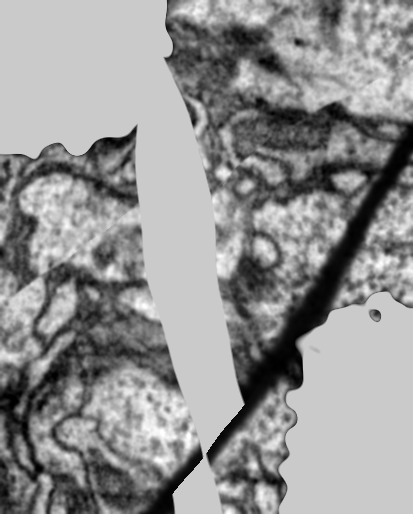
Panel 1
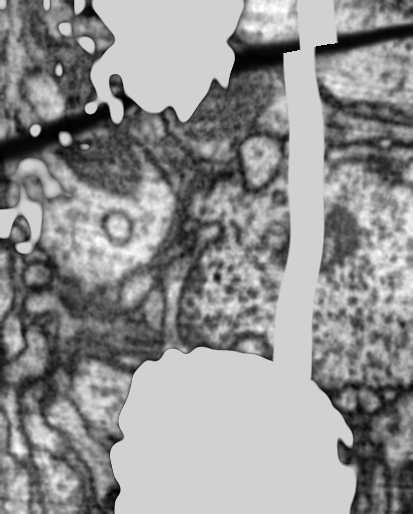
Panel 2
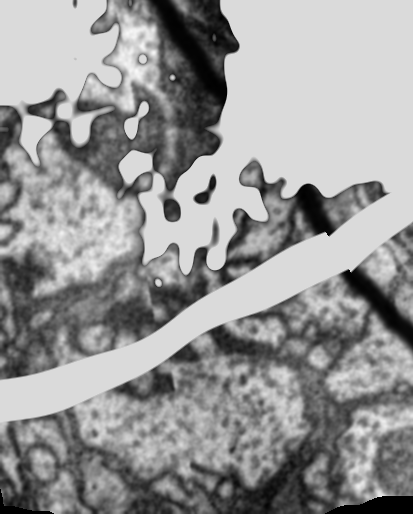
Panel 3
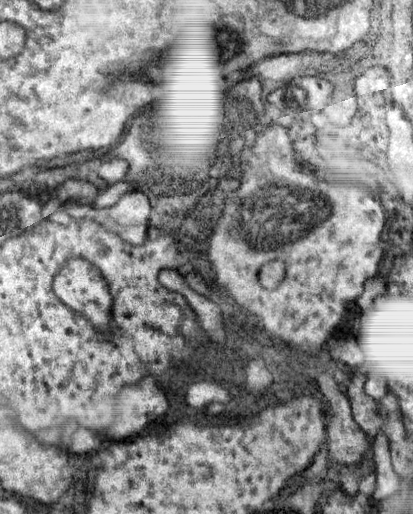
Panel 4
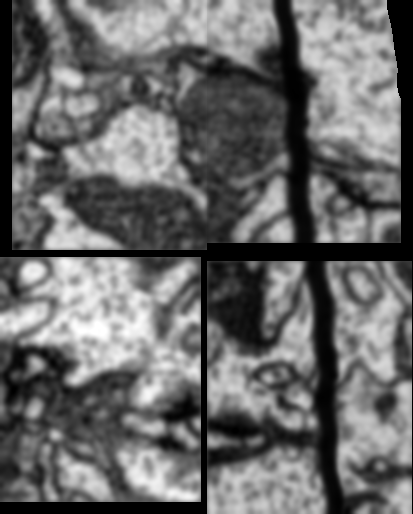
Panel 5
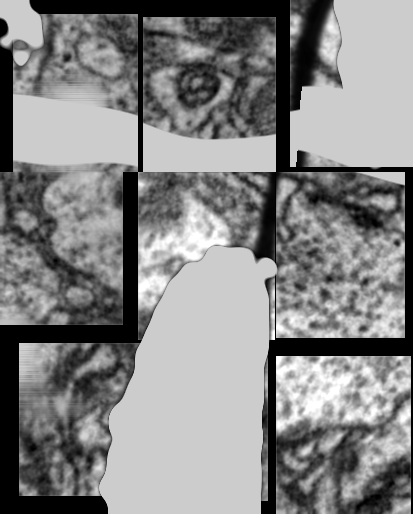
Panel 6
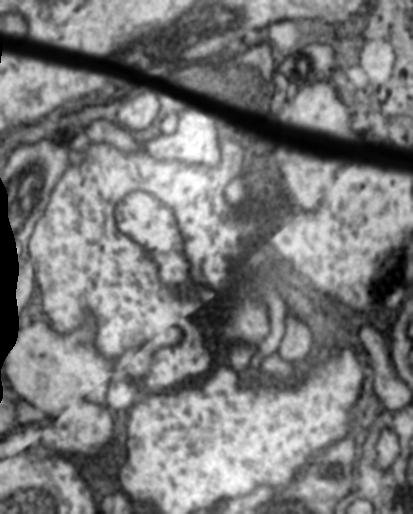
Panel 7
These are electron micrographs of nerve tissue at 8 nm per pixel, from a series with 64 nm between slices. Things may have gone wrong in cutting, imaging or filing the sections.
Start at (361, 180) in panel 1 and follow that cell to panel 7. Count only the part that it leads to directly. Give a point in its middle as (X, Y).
(194, 139)

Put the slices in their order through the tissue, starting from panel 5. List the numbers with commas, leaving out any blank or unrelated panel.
5, 3, 7, 4, 2, 6, 1

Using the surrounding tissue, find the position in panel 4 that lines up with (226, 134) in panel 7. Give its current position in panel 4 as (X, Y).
(160, 222)

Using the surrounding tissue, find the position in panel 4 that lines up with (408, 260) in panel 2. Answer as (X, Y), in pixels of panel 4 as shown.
(4, 312)

